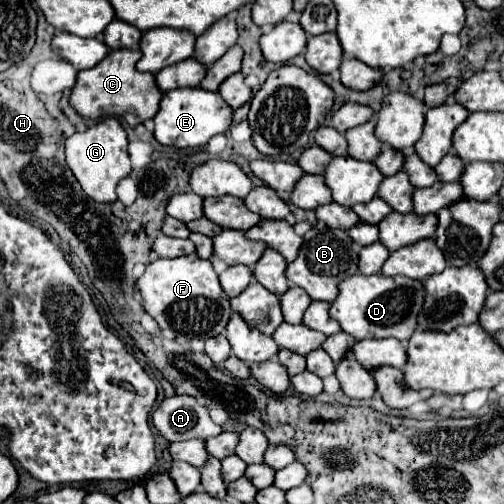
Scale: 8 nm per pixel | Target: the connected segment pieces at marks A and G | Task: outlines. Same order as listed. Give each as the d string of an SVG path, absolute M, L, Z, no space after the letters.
M173 395L163 399L151 419L155 429L167 441L209 439L223 431L211 421L207 407L199 405L189 395Z
M107 117L99 121L97 125L89 127L83 133L75 133L65 143L65 157L67 165L71 167L73 175L77 177L79 185L89 193L89 197L95 197L95 201L109 203L117 201L115 187L117 183L131 173L131 161L127 153L127 133L121 127L121 123L115 117Z

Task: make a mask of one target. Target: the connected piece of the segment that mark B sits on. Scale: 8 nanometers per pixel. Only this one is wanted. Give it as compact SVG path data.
M317 223L313 229L307 231L303 237L303 245L299 249L299 255L293 263L287 265L285 277L291 285L297 285L307 291L307 295L315 301L327 301L331 303L337 297L337 285L351 275L357 275L357 257L359 257L359 245L353 245L349 241L345 231L329 229L327 225Z

